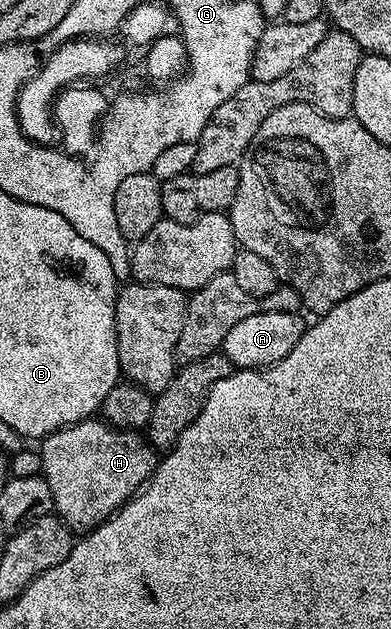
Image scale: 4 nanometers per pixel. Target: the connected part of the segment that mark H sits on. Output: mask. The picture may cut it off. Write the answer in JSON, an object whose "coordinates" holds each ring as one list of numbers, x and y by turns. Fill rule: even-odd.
{"coordinates":[[103,419,79,421,59,429,42,438,40,445,41,475,53,491,54,512,73,531,96,529,142,490,157,464,156,450,138,432,117,429]]}

